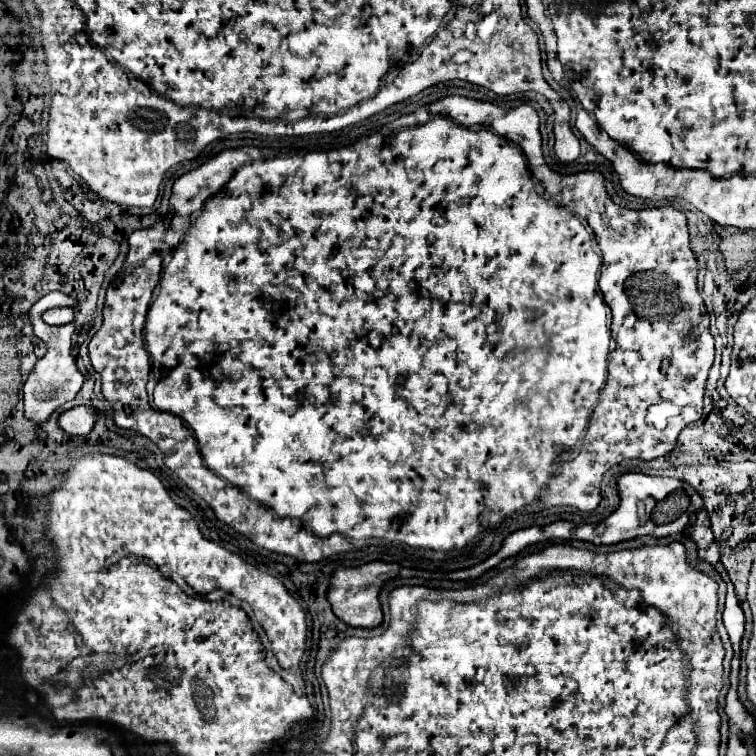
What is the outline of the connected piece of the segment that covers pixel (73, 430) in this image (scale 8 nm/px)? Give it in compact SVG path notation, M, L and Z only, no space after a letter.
M76 406L60 416L60 426L72 436L86 436L96 422L96 408Z

